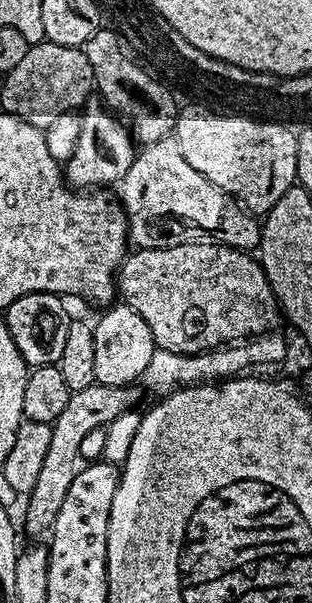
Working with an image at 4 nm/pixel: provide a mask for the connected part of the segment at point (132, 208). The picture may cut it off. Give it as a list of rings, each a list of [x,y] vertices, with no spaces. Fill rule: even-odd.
[[[173,136],[142,146],[135,153],[132,168],[128,168],[121,182],[117,183],[117,190],[121,209],[126,215],[129,237],[133,241],[135,238],[138,244],[151,241],[150,230],[146,227],[150,218],[159,218],[174,226],[169,238],[174,244],[218,242],[222,246],[250,252],[253,246],[255,249],[262,241],[259,219],[232,195],[216,188],[208,176],[200,176],[200,172],[196,172],[196,168],[184,160],[184,152],[180,152],[178,139]]]

